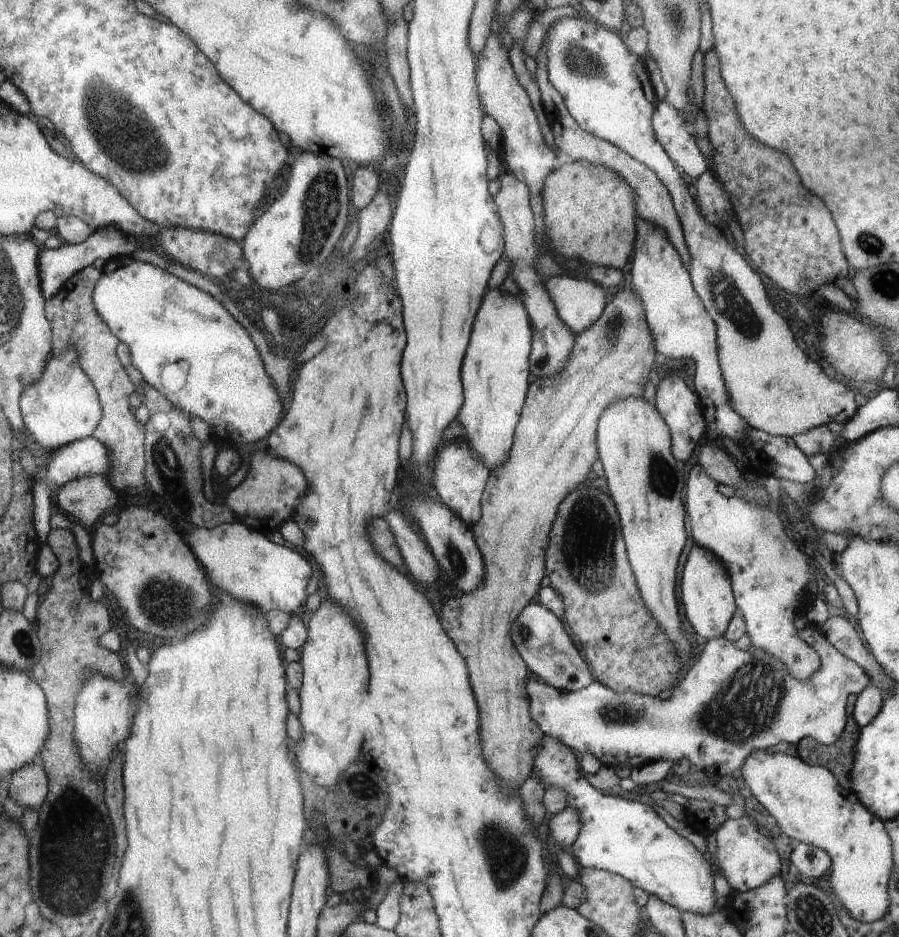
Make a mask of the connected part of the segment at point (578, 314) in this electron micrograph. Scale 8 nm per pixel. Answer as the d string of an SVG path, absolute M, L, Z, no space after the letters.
M556 276L544 282L560 318L574 333L594 324L609 300L609 290L588 279Z

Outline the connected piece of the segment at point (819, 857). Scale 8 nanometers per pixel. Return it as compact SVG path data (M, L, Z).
M800 843L790 854L791 862L808 878L820 878L830 872L831 858L816 845Z

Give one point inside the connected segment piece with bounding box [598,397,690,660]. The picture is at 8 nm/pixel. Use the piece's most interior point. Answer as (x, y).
(634, 444)

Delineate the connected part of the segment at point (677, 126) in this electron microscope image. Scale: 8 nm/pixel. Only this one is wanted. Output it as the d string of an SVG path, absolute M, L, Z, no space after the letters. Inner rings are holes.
M656 104L652 126L658 144L687 178L698 178L708 170L700 143L686 131L685 121L671 104Z

